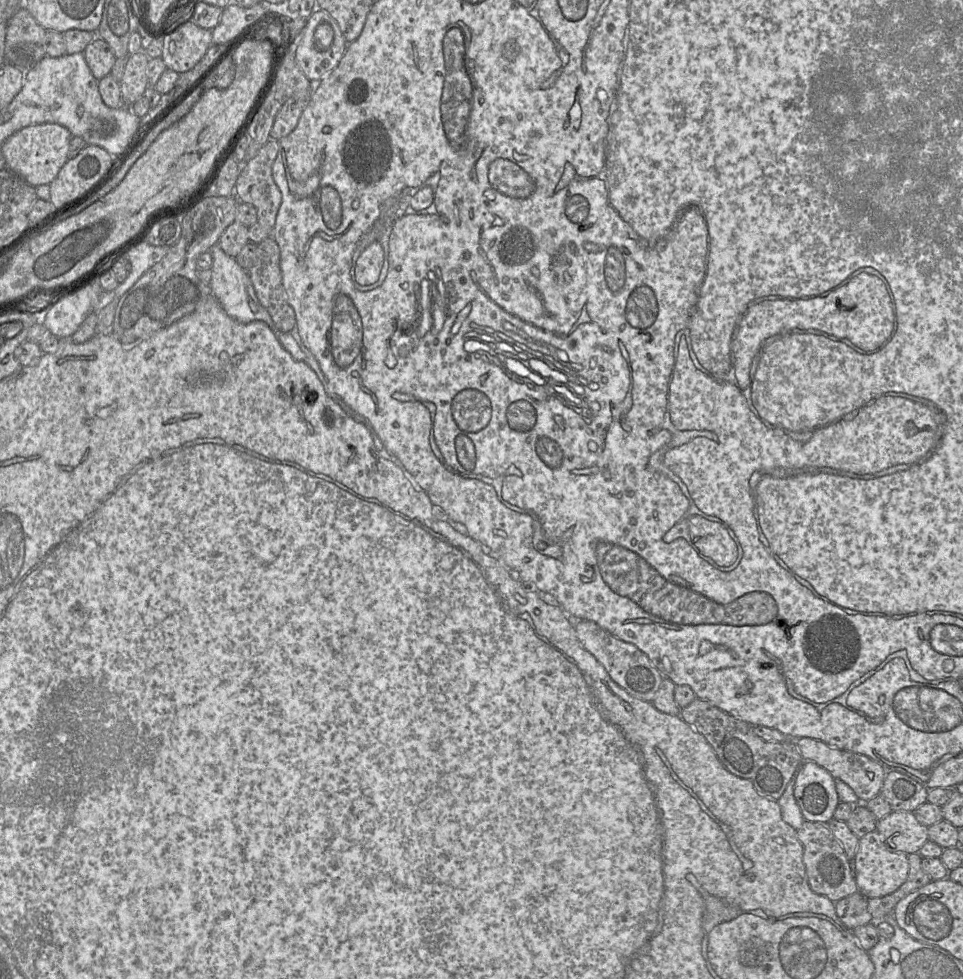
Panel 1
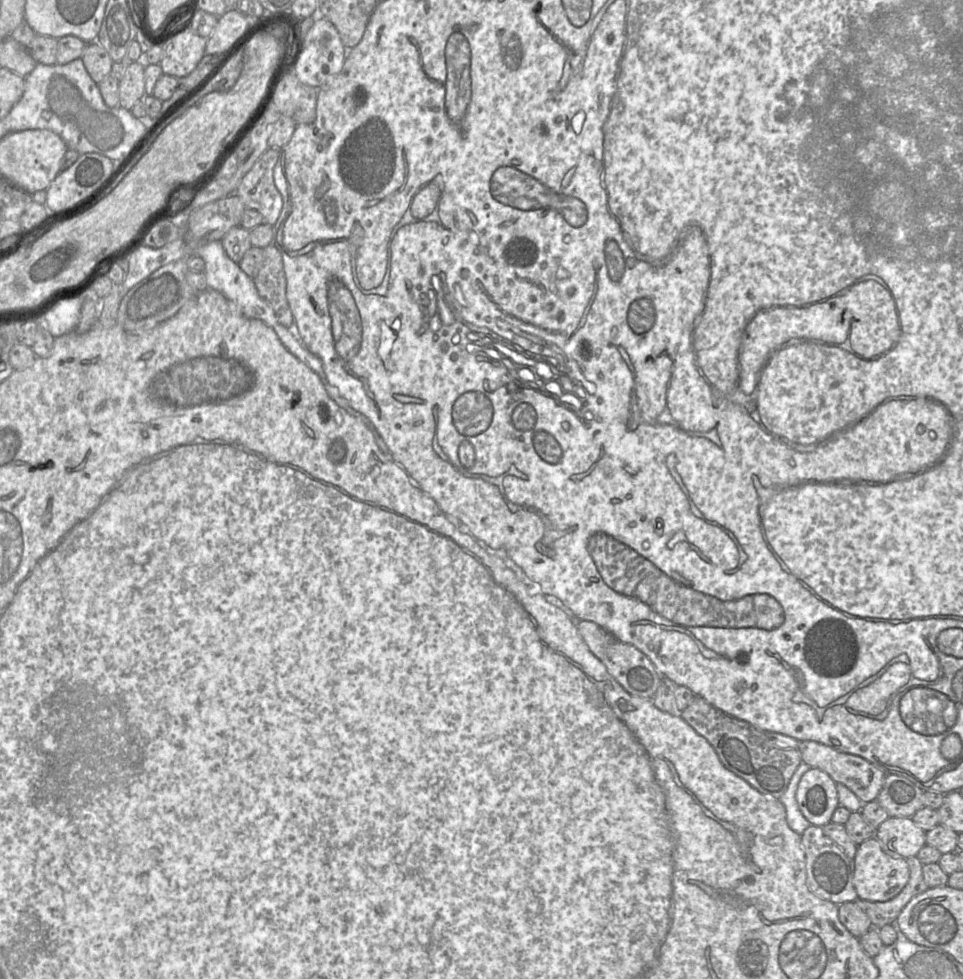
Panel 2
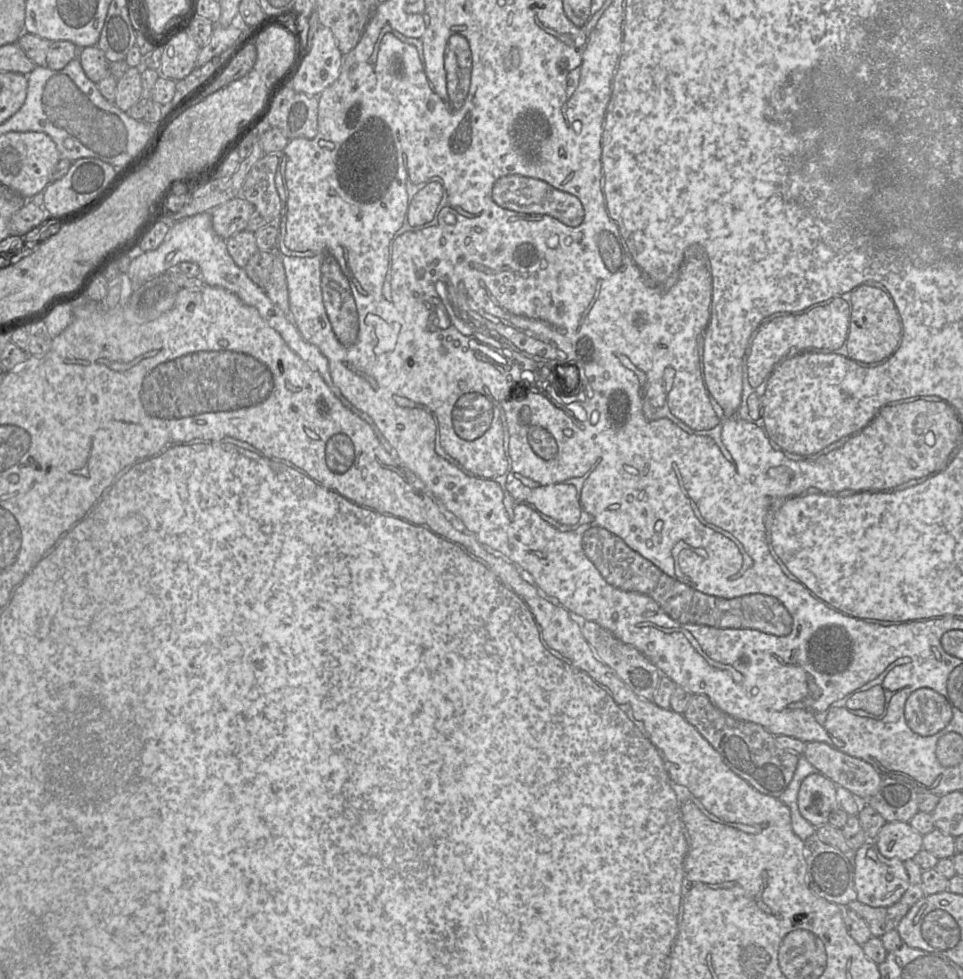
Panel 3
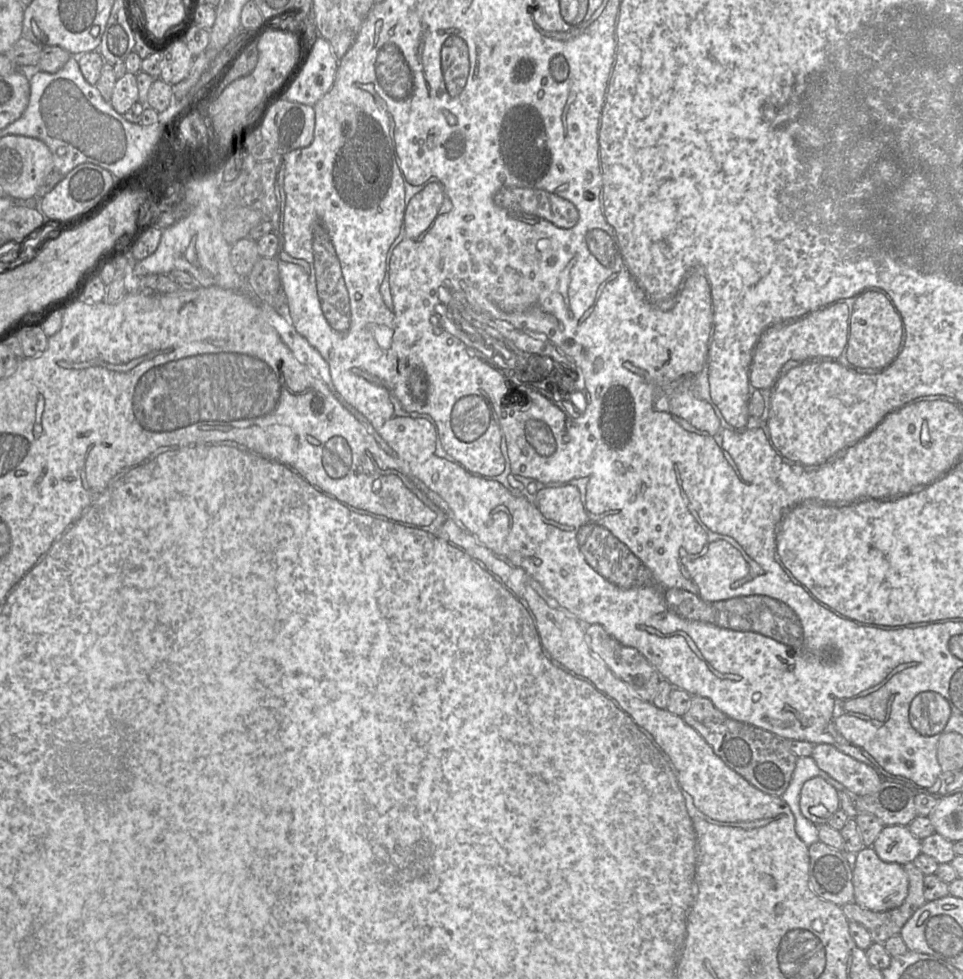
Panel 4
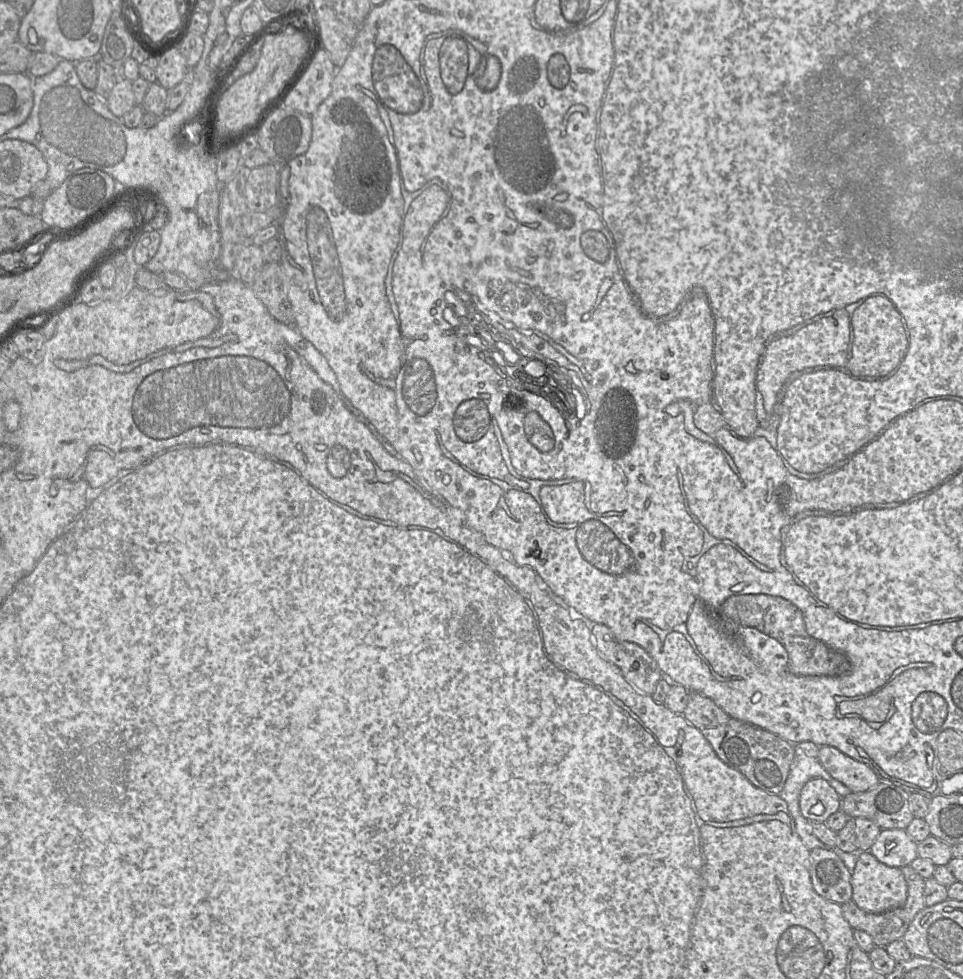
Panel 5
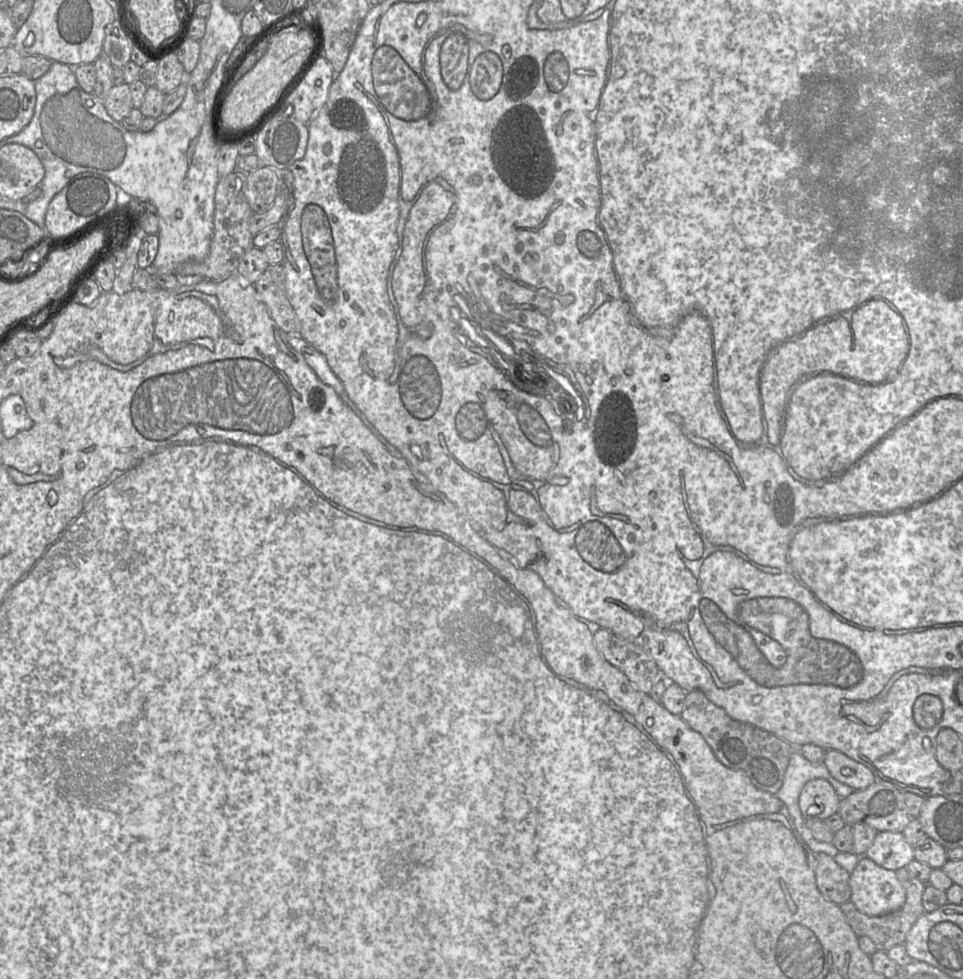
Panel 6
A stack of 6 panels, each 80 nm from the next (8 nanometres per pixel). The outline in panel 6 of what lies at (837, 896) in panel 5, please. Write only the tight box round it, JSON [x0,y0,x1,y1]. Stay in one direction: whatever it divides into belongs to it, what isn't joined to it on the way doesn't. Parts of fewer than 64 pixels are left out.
[815,853,851,905]

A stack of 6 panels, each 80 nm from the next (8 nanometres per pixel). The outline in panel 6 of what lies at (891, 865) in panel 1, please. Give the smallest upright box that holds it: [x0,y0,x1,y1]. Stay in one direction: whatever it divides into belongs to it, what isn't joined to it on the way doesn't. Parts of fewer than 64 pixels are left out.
[850,856,906,916]

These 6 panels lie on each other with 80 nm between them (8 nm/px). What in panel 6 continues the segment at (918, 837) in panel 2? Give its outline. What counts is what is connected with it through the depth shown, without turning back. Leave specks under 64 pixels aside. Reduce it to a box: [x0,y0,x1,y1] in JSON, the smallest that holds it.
[865,831,914,871]

